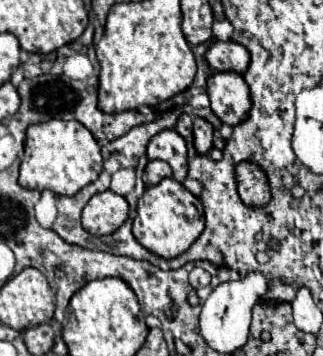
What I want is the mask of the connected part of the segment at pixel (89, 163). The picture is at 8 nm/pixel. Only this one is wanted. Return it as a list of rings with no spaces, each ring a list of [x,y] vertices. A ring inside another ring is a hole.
[[[52,120],[32,124],[26,132],[24,158],[20,164],[20,186],[30,190],[50,190],[56,196],[74,196],[80,188],[98,178],[102,170],[102,154],[98,142],[80,126],[80,122]]]

